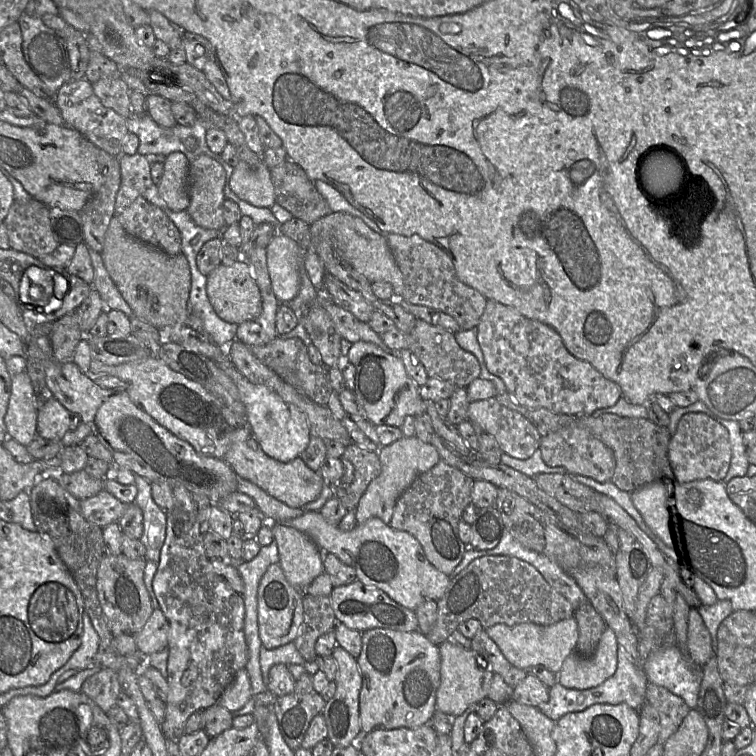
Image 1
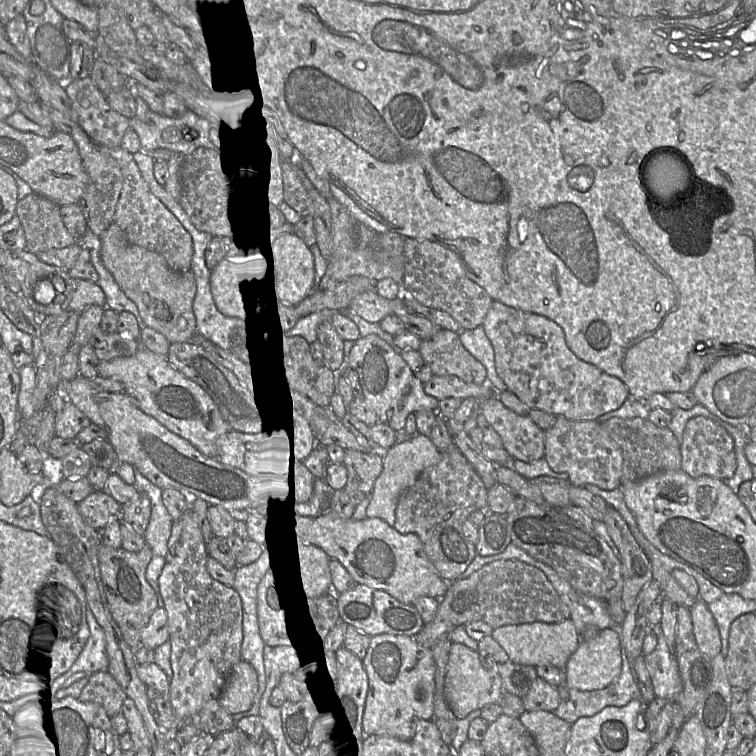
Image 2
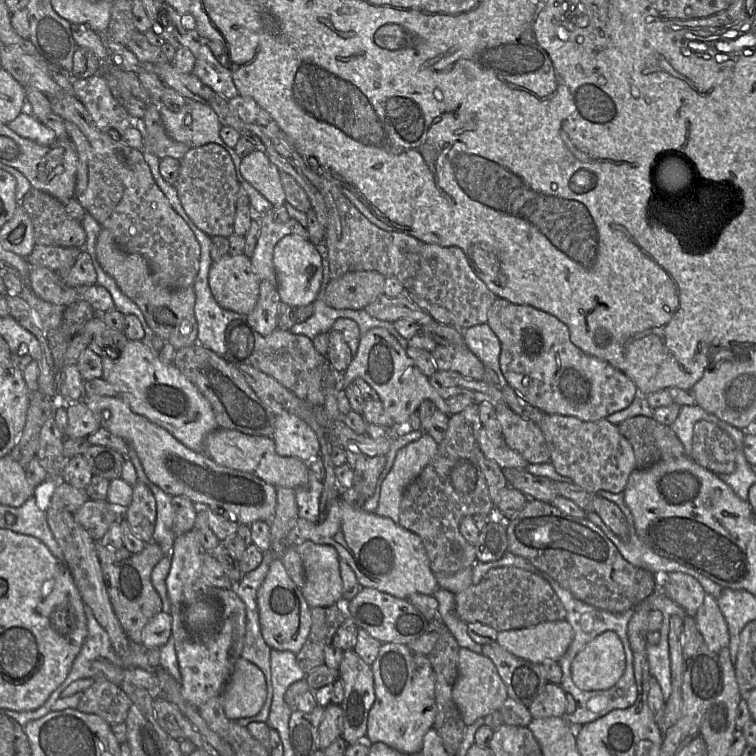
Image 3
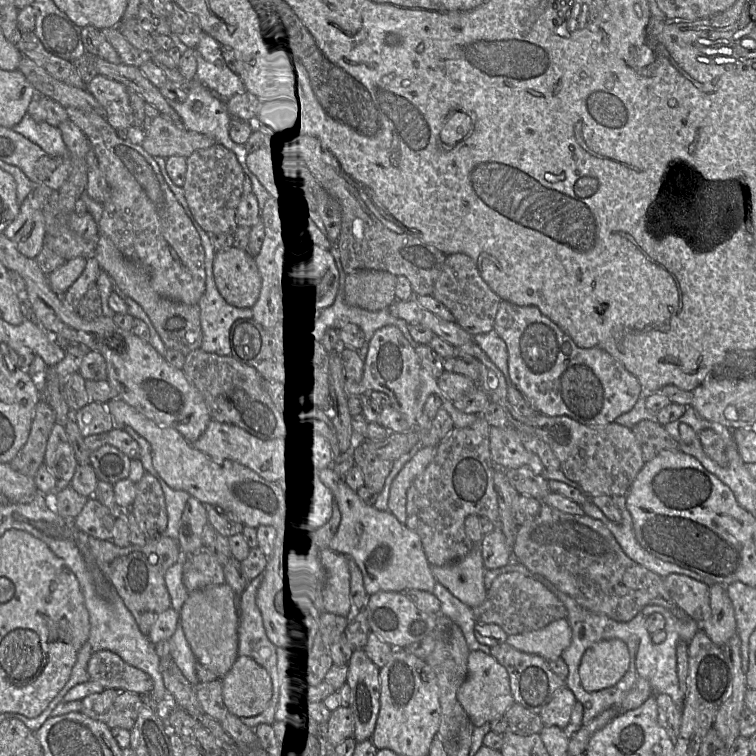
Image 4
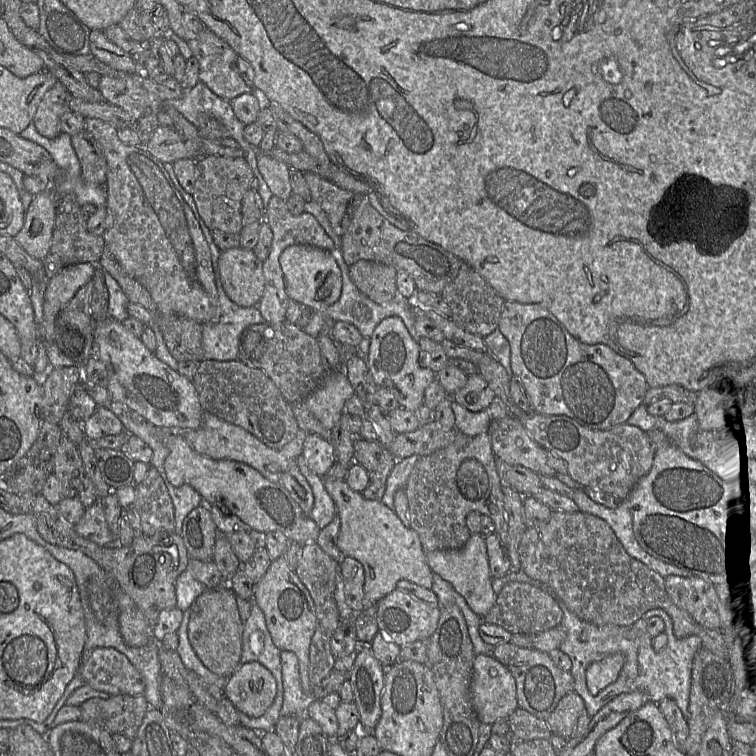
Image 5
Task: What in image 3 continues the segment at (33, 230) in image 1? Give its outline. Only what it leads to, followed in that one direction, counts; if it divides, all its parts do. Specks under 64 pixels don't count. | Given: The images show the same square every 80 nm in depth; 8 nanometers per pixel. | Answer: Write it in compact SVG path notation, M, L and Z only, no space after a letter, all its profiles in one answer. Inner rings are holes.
M31 188L19 204L33 224L36 245L83 249L86 232L82 222L70 217L57 198Z

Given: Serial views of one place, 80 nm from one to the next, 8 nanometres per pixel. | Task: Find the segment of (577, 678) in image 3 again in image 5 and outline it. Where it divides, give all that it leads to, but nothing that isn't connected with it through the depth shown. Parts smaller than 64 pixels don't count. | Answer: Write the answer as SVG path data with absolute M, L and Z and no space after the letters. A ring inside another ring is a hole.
M613 653L602 660L593 662L586 670L586 683L592 695L597 695L608 685L614 683L624 665L622 653Z

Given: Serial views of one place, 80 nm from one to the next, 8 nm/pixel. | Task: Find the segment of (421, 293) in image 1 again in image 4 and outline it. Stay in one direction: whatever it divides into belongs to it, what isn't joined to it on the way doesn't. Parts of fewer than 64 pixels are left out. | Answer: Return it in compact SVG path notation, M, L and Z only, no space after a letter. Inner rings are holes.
M454 253L446 256L431 296L443 303L453 314L454 321L472 336L494 329L495 317L502 299L483 280L468 255Z

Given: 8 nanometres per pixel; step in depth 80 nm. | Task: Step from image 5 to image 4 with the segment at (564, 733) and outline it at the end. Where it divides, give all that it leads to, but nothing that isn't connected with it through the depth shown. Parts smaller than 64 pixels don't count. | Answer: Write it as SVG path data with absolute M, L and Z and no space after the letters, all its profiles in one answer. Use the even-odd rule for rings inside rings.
M567 687L559 689L552 700L538 714L544 726L557 726L570 730L571 713L577 699Z

